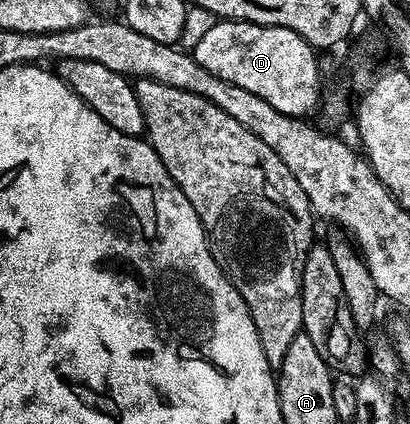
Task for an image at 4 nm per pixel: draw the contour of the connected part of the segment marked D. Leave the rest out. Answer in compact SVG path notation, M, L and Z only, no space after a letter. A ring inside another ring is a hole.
M217 21L201 38L199 45L192 47L191 54L199 65L203 65L203 69L215 73L215 77L231 85L239 85L239 89L247 89L247 93L255 93L255 97L263 97L263 101L267 101L271 109L279 109L279 113L305 117L308 116L308 111L317 107L317 86L323 83L318 74L317 56L314 48L291 29L264 27L258 23L240 21Z

